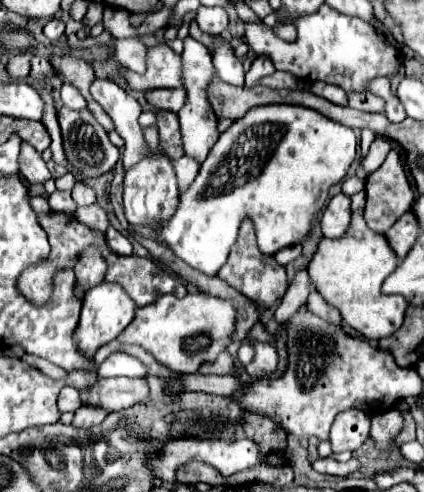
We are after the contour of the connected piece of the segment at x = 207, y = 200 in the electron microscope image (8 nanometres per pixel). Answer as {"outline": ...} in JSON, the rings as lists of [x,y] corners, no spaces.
{"outline":[[[291,104],[251,108],[219,136],[195,182],[181,196],[175,216],[159,230],[135,230],[147,238],[167,242],[191,268],[215,276],[227,262],[245,218],[253,222],[263,254],[299,244],[311,230],[311,220],[325,206],[329,188],[349,172],[355,150],[357,136],[351,128],[311,108]]]}

